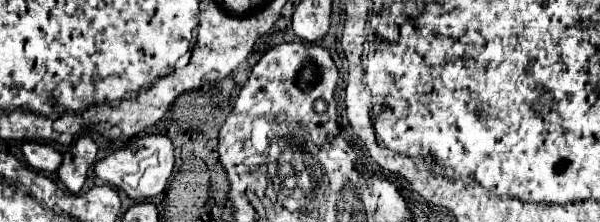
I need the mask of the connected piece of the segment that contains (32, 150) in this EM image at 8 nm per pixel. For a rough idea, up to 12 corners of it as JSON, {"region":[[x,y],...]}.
{"region":[[25,141],[25,161],[37,171],[57,171],[61,153],[43,143]]}

